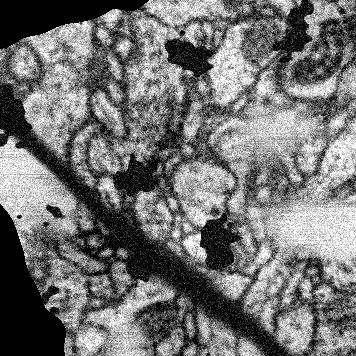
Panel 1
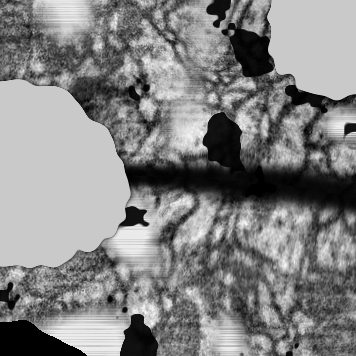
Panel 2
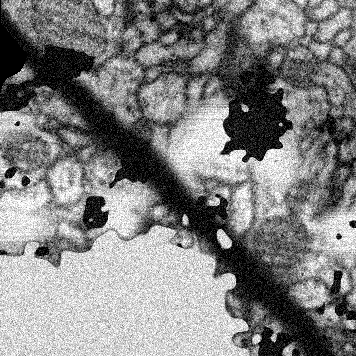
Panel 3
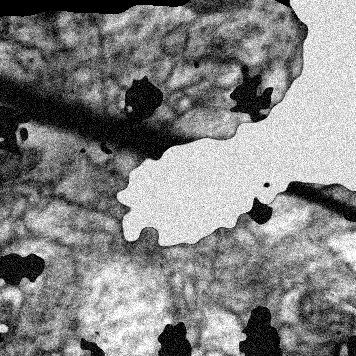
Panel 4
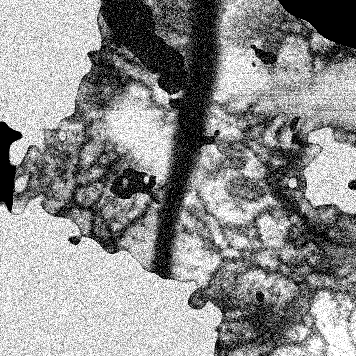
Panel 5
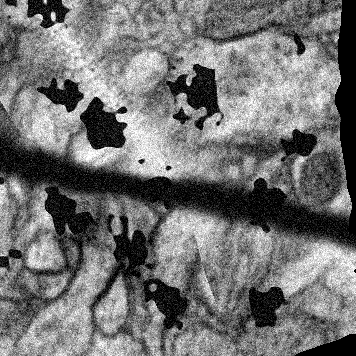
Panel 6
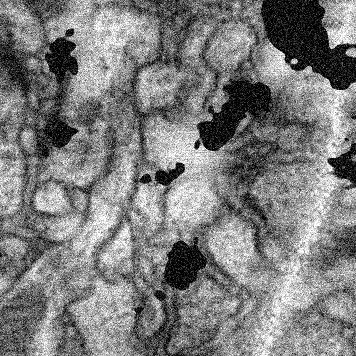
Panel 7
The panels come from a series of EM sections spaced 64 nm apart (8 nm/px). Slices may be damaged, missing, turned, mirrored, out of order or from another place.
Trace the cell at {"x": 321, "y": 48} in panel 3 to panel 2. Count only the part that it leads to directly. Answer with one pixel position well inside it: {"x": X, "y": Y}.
{"x": 284, "y": 294}

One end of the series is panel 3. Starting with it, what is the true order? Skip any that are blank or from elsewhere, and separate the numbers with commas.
3, 6, 7, 2, 5, 4, 1

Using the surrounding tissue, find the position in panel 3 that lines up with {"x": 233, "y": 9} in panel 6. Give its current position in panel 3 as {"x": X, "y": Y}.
{"x": 83, "y": 40}

